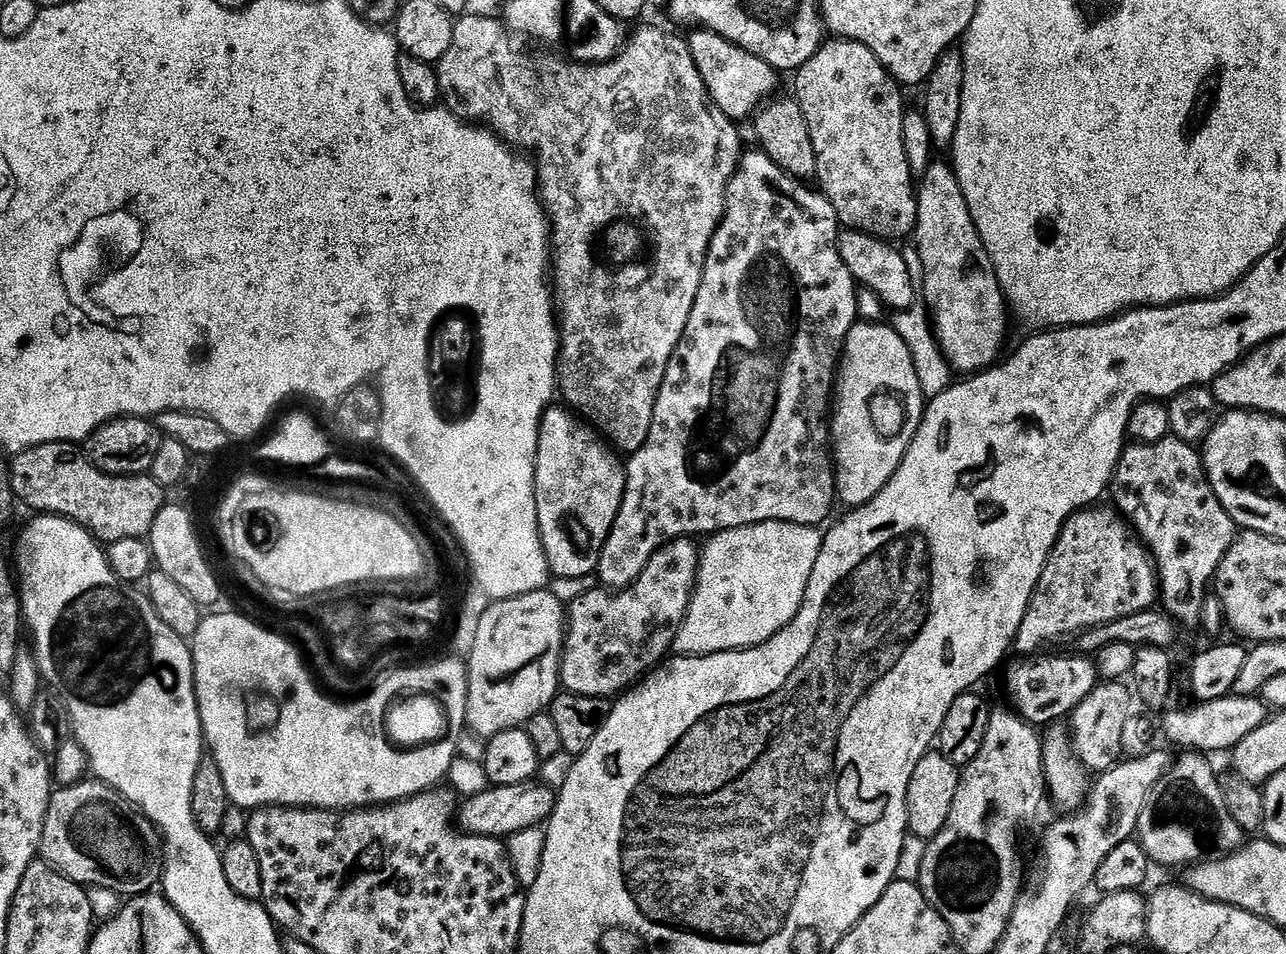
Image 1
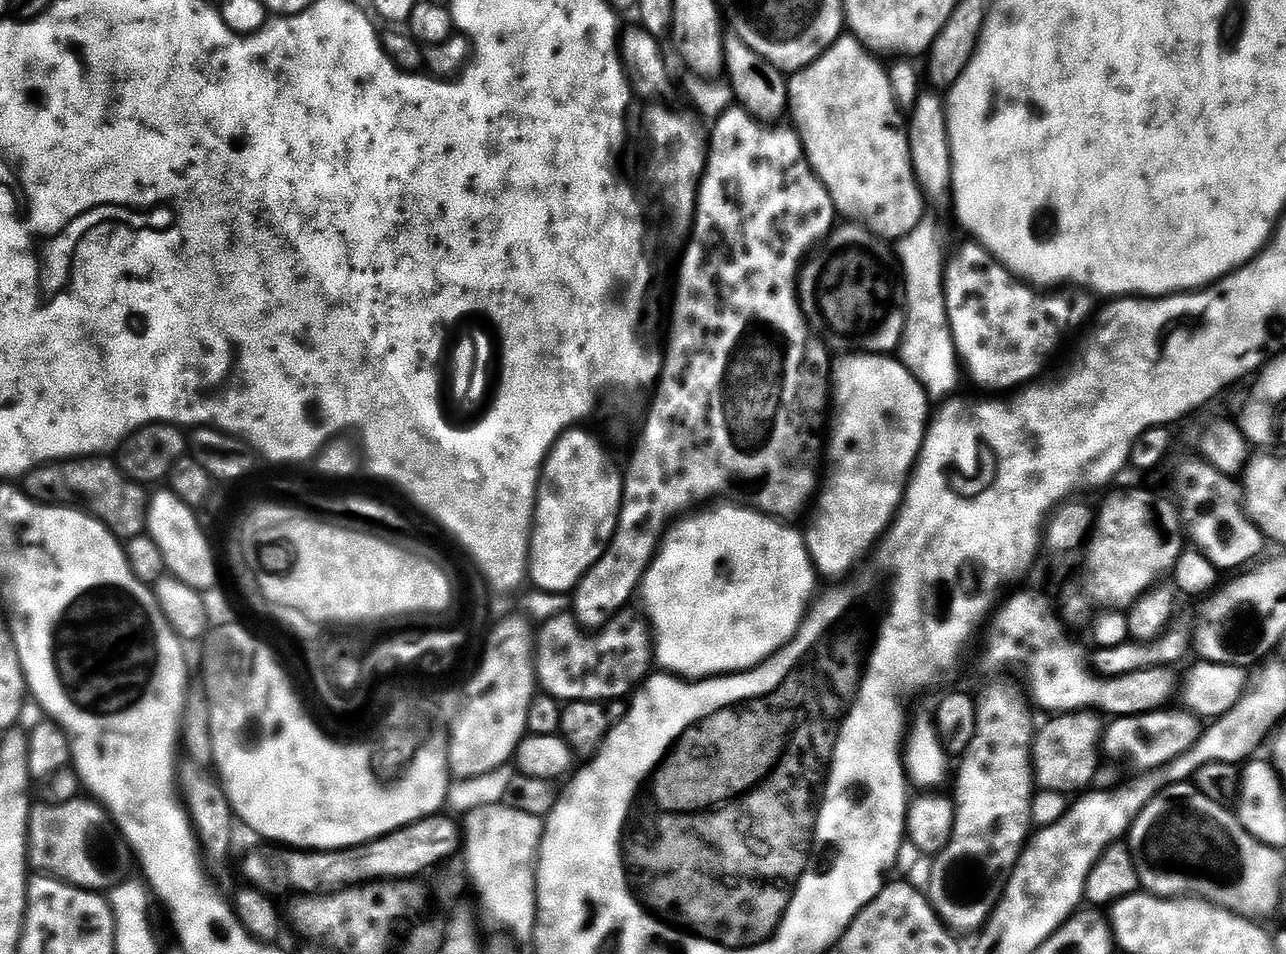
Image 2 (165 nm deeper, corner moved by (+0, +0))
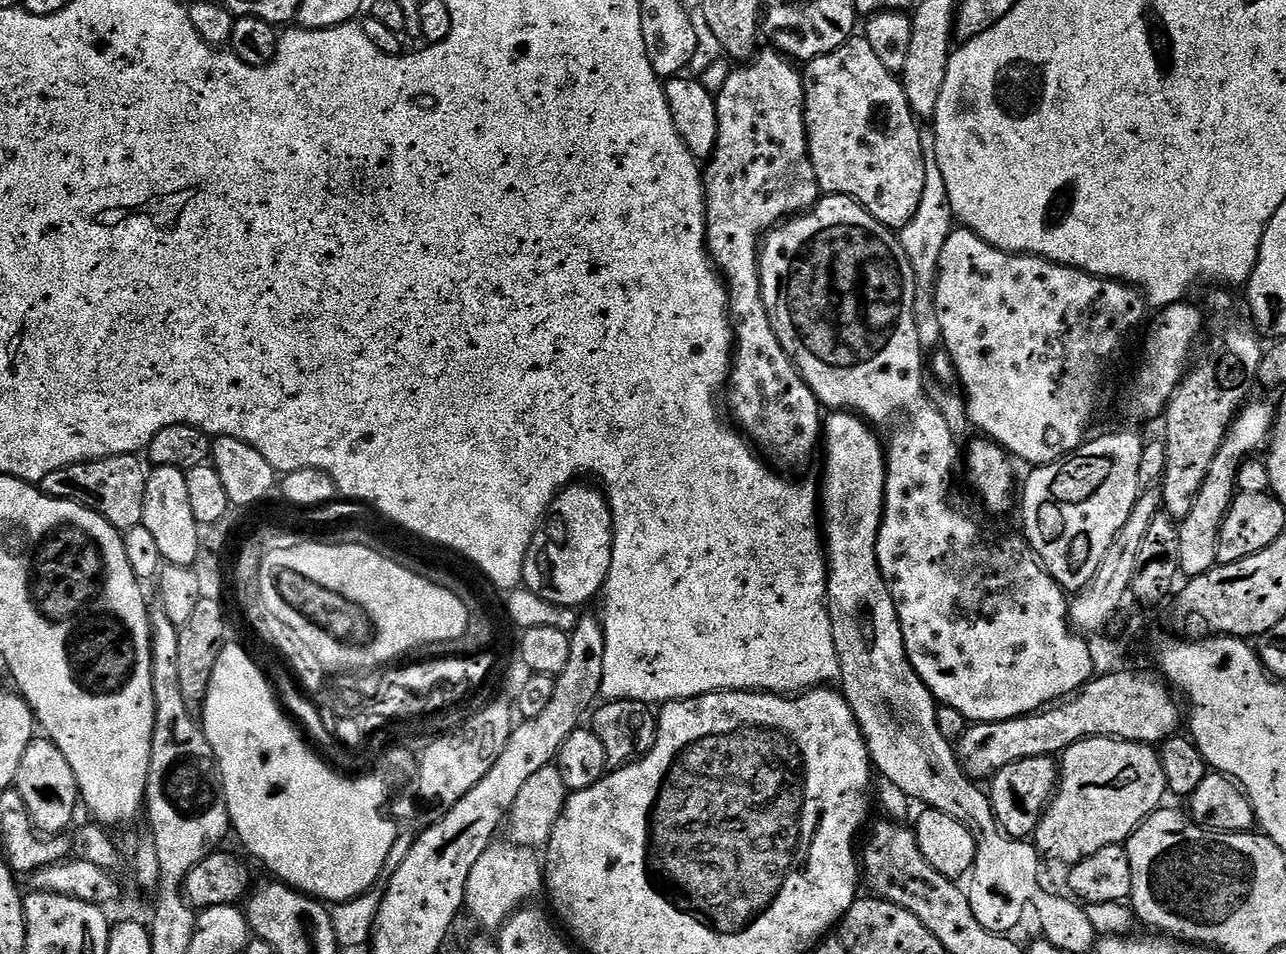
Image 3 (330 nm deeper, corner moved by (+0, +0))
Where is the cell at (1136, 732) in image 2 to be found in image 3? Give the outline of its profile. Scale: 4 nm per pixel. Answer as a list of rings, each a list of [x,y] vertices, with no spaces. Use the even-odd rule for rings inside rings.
[[[1095,736],[1071,744],[1058,764],[1058,787],[1034,833],[1034,843],[1041,857],[1057,860],[1063,866],[1076,864],[1106,846],[1124,844],[1136,833],[1140,823],[1165,803],[1168,792],[1159,751],[1151,744],[1116,740],[1112,736]]]

